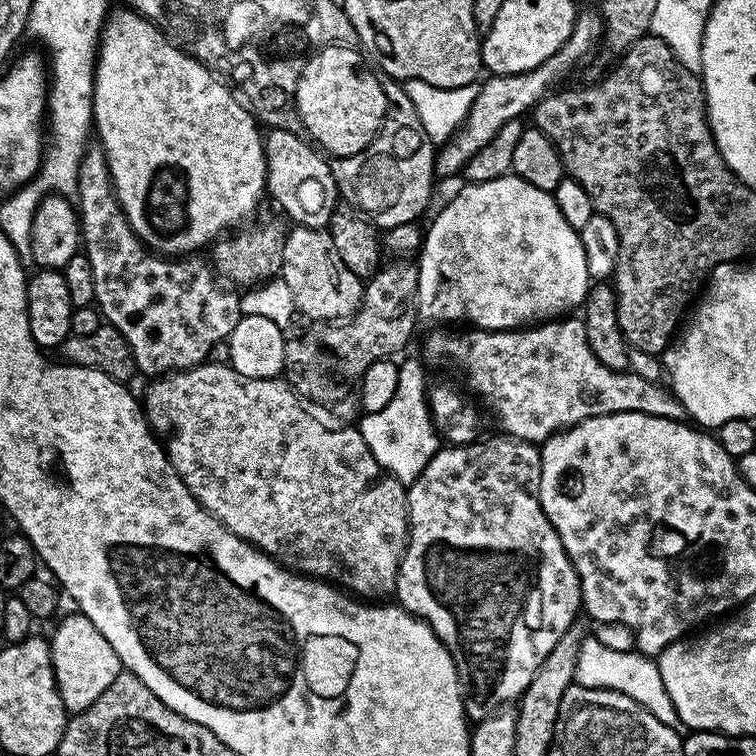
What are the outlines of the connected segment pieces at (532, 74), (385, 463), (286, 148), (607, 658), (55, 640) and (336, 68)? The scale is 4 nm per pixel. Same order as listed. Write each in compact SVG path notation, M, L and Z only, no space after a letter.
M595 7L588 8L585 12L584 9L577 11L574 30L570 34L570 38L566 38L566 42L562 42L562 46L558 46L558 50L554 50L554 54L550 54L550 58L546 58L546 62L542 62L534 70L522 74L489 75L488 81L485 79L479 85L474 102L468 111L468 117L456 129L456 133L437 151L437 177L456 175L459 177L470 162L470 158L474 158L474 154L478 154L478 150L482 150L482 146L486 146L486 142L490 142L490 138L494 138L498 134L498 130L502 130L502 126L506 126L506 122L521 119L525 113L535 108L539 100L543 100L559 85L556 83L563 76L570 75L595 50L596 44L598 48L603 34L604 20Z
M408 358L400 363L398 389L383 410L365 413L358 422L363 441L371 449L381 468L405 486L417 480L418 474L440 449L440 435L428 407L426 376L421 362Z
M275 127L264 137L264 156L268 159L267 195L280 203L281 210L293 220L291 223L327 229L332 215L338 211L338 193L331 163L307 139Z
M595 638L584 640L578 650L575 683L587 688L605 688L614 690L618 694L626 694L626 698L638 702L650 714L654 714L658 722L679 729L681 722L678 718L678 710L674 710L670 702L670 694L666 694L666 686L662 686L659 663L651 656L643 655L636 650L631 651L623 652L620 648L611 648L610 645L603 644Z
M79 614L68 616L50 635L52 645L52 669L58 686L58 694L64 703L64 711L68 714L84 712L102 693L110 690L110 682L118 678L122 665L118 654L114 654L114 646L102 638L102 630L90 622L90 618Z
M328 44L313 53L309 57L311 59L303 63L294 93L294 100L296 100L294 106L306 128L307 135L327 155L334 158L353 156L360 153L362 149L371 147L387 119L388 99L383 81L374 70L373 73L366 66L363 53L359 49L357 51L354 49L356 48L348 44Z

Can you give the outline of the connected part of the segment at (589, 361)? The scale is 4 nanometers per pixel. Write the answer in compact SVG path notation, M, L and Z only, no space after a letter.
M557 318L547 322L537 323L535 326L525 327L523 330L509 330L507 332L485 332L483 330L464 330L468 332L432 332L424 340L424 352L432 360L441 360L444 364L453 364L453 366L468 379L469 386L492 407L492 412L496 415L496 424L504 431L501 433L503 433L505 437L514 440L525 440L537 446L543 445L544 441L549 440L554 433L565 428L572 428L575 424L581 424L584 420L589 420L595 416L618 414L619 412L641 412L642 414L661 416L662 418L670 418L671 420L685 419L686 413L684 407L677 402L675 396L672 395L667 387L642 378L637 372L631 370L615 372L606 366L602 366L602 362L598 362L598 358L594 358L594 354L590 350L590 342L588 341L583 319L568 319L569 318Z

